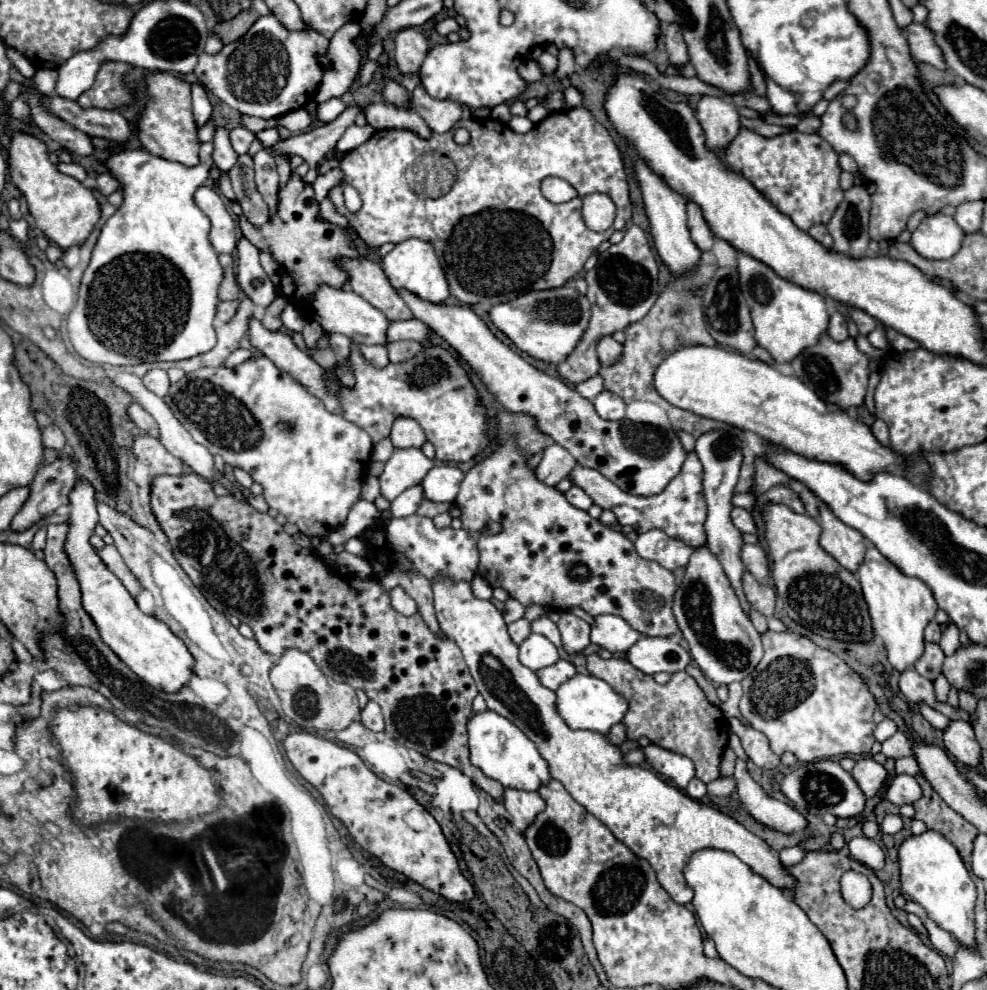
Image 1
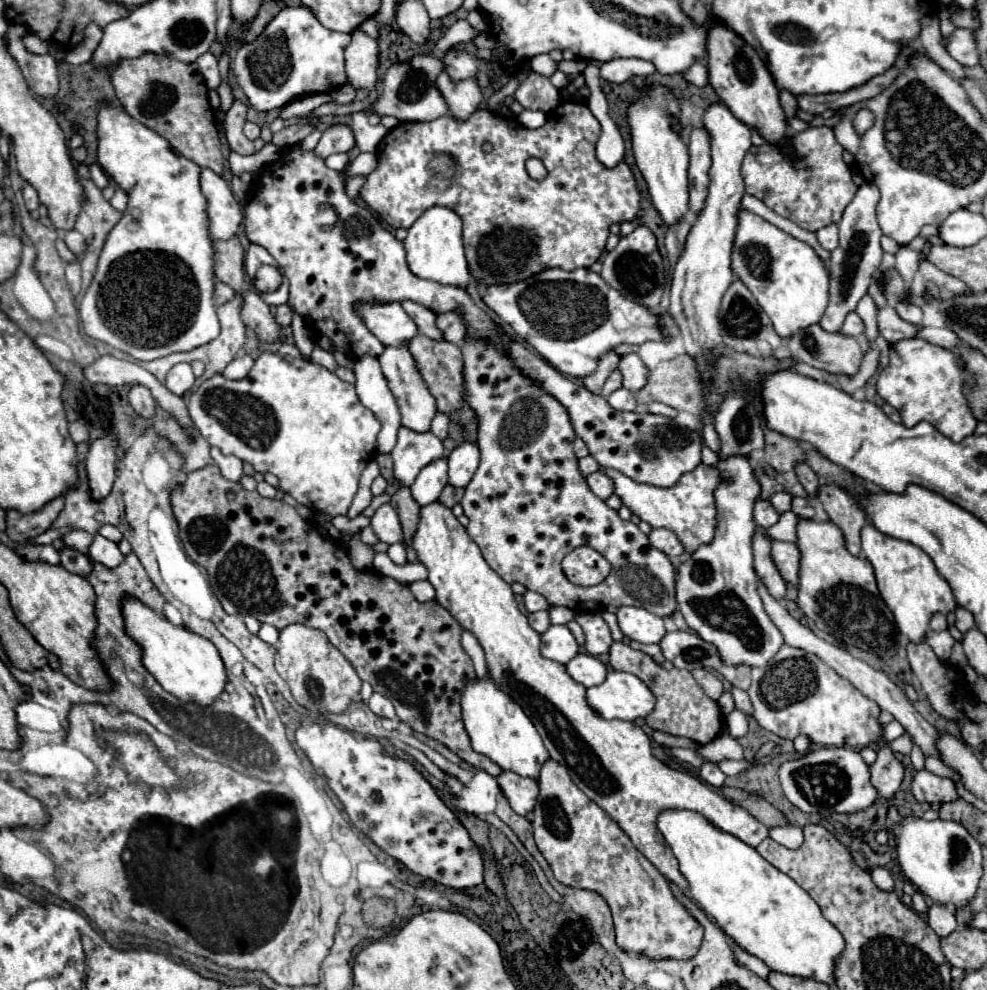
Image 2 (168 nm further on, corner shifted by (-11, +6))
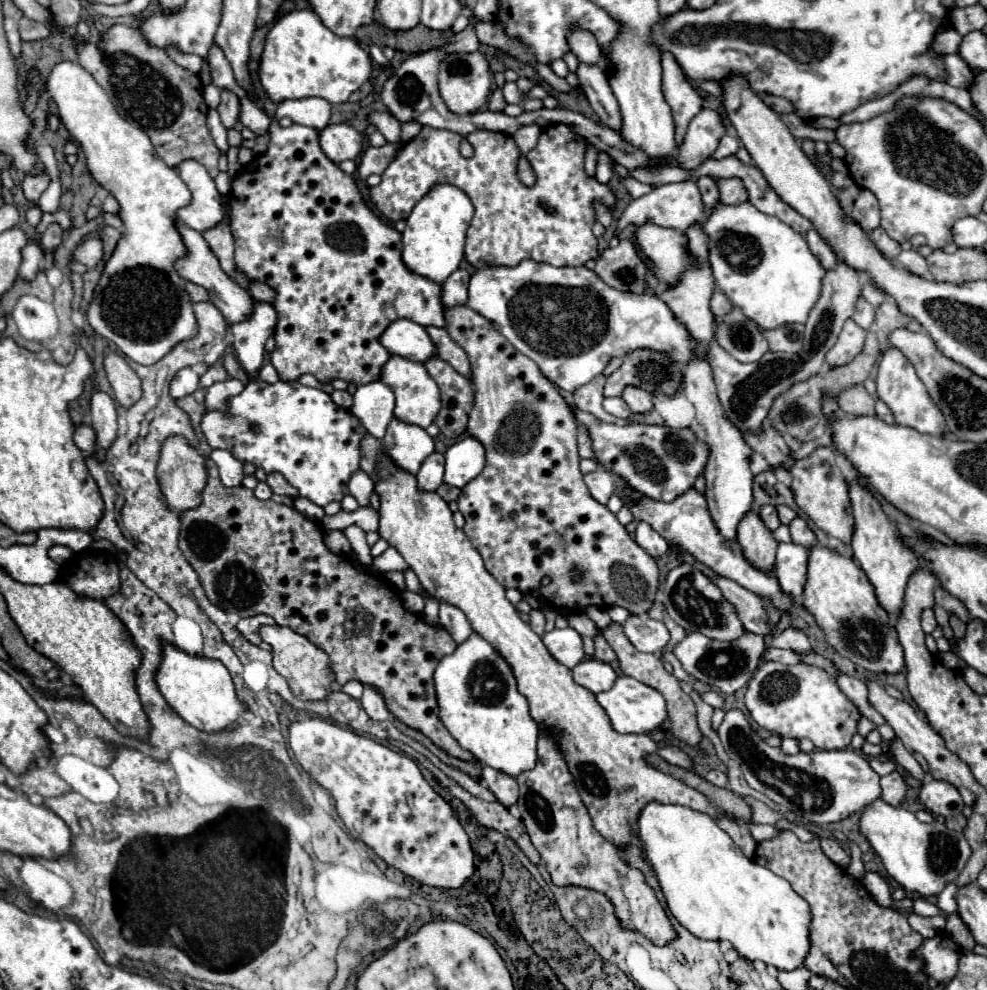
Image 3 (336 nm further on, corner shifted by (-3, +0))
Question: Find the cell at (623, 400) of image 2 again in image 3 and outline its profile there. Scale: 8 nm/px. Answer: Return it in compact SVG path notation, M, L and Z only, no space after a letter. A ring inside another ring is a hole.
M605 398L603 400L603 408L613 414L615 418L629 418L631 410L627 408L627 404L621 398Z

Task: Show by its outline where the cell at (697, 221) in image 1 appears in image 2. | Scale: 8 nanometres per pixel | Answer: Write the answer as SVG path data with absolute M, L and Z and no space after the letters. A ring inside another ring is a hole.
M693 128L689 136L689 208L697 214L703 208L709 188L711 140L703 128Z

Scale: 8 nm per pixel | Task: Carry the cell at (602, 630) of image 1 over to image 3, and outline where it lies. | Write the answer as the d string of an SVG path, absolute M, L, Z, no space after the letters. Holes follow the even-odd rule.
M629 616L623 624L623 632L629 642L639 652L661 652L669 642L669 632L663 622L645 618L645 616Z

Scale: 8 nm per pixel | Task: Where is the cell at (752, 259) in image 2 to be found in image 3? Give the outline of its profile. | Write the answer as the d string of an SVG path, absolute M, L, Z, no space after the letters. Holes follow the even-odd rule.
M743 202L739 206L719 204L705 220L703 230L709 236L709 260L717 288L725 292L735 306L743 308L743 312L747 312L751 320L755 320L763 330L773 330L785 324L807 320L809 310L815 306L819 298L821 276L825 270L807 248L807 240L803 236L799 236L793 228L789 228L775 216L759 212L749 202Z

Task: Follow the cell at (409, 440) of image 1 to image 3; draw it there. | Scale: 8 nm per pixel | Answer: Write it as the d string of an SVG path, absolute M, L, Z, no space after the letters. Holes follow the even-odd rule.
M391 356L385 362L385 366L381 368L381 380L395 394L395 400L397 400L395 402L395 418L397 420L401 420L405 424L415 424L419 428L427 428L435 420L435 416L441 408L439 386L435 384L435 380L431 380L431 376L427 374L423 364L407 360L403 356Z

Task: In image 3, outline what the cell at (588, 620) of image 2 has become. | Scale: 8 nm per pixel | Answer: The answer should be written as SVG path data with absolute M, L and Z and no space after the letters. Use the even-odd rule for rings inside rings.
M597 634L597 636L593 638L593 642L595 642L595 658L597 658L597 660L601 660L601 662L609 662L609 664L617 660L615 652L611 650L611 646L609 646L607 640L603 638L603 634Z

